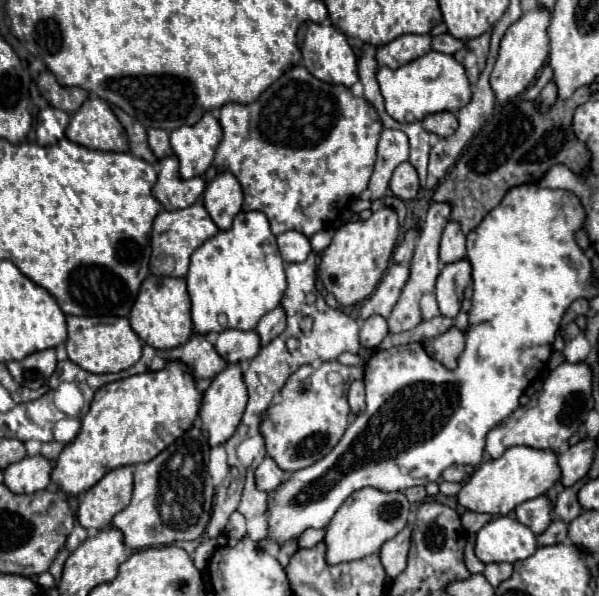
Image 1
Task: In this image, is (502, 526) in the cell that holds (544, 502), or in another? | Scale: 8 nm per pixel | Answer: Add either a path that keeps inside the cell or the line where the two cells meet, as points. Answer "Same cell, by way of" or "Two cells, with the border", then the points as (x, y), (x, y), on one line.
Two cells, with the border (512, 515), (522, 525), (529, 527), (532, 533), (537, 536)

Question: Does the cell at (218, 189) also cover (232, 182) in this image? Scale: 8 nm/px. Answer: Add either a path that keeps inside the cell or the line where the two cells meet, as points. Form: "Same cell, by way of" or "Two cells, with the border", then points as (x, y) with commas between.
Same cell, by way of (219, 192)

